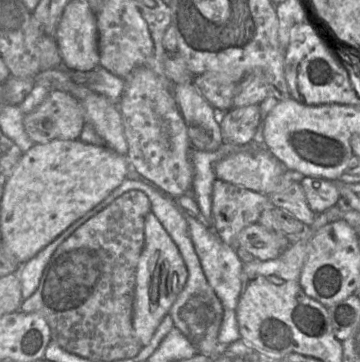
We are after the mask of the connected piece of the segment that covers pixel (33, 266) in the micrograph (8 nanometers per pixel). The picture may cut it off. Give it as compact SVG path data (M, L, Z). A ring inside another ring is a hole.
M102 206L98 210L97 208L90 210L87 214L70 225L54 241L38 252L32 259L24 264L20 264L20 268L18 269L18 277L21 281L22 300L26 300L37 290L43 271L57 247L77 228L103 209L104 207Z

